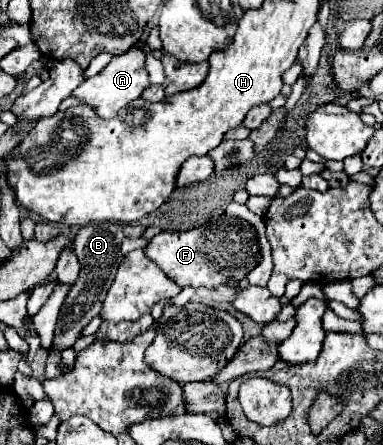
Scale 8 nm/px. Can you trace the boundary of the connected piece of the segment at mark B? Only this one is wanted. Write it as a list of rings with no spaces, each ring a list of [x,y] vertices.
[[[98,223],[98,225],[86,225],[78,231],[74,237],[74,253],[80,261],[80,279],[78,285],[74,285],[60,309],[58,325],[54,331],[54,341],[50,351],[64,351],[68,347],[74,347],[74,343],[80,339],[82,329],[100,313],[104,297],[114,283],[116,269],[120,261],[124,259],[120,251],[120,243],[124,237],[140,237],[146,231],[142,225],[122,225],[122,223]]]

